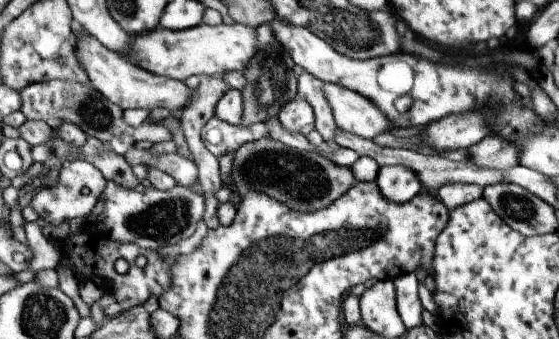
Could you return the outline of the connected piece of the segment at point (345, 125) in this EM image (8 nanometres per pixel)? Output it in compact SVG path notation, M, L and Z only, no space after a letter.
M323 82L322 92L331 108L334 124L344 132L349 132L357 137L369 140L371 137L379 135L379 133L389 133L387 129L391 126L395 127L389 120L384 118L381 112L377 111L373 103L354 91L345 89L337 84Z

